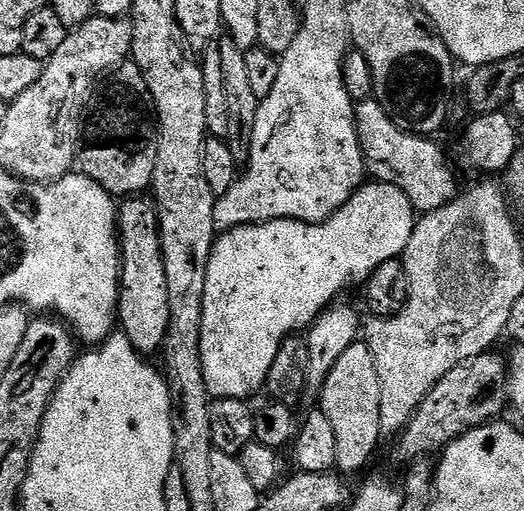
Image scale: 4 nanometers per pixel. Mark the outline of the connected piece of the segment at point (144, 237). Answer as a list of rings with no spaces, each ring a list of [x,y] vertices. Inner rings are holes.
[[[138,194],[120,201],[117,209],[117,230],[121,242],[121,293],[117,299],[117,318],[119,321],[120,331],[135,346],[135,350],[142,356],[152,357],[152,352],[160,353],[165,347],[165,339],[169,333],[171,326],[171,294],[167,292],[167,266],[163,264],[163,250],[161,249],[161,227],[159,226],[159,214],[157,213],[157,205],[152,199],[146,198],[144,195]]]

